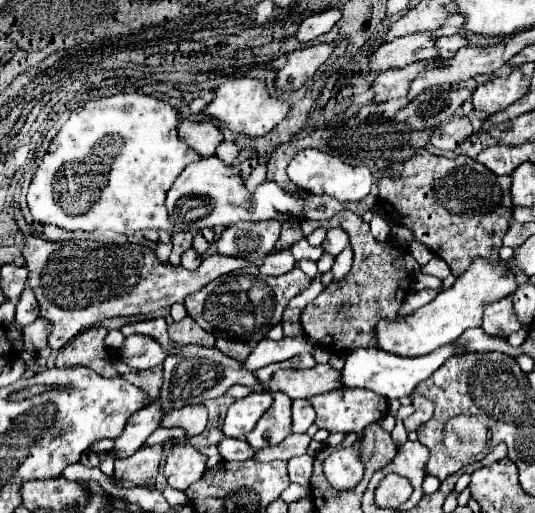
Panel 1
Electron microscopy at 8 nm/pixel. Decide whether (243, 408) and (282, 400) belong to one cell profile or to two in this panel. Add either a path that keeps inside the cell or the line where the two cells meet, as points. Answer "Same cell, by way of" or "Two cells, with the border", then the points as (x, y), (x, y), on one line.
Two cells, with the border (246, 440), (246, 437), (256, 426), (256, 423), (272, 405), (271, 392)

